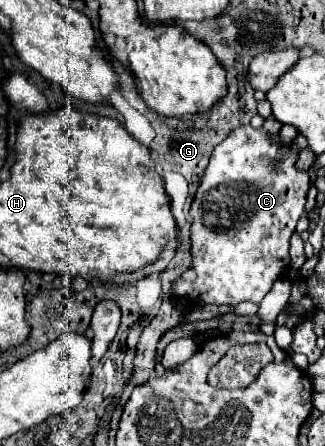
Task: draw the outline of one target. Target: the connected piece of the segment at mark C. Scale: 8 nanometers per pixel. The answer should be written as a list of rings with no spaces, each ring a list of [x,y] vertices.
[[[251,125],[247,127],[239,127],[235,129],[221,145],[215,147],[211,159],[209,159],[209,165],[201,177],[201,183],[199,183],[199,189],[193,197],[193,203],[191,203],[191,215],[193,215],[193,227],[191,227],[191,253],[193,253],[193,271],[195,271],[195,281],[185,281],[185,279],[177,279],[173,283],[173,291],[181,297],[189,297],[189,299],[195,299],[199,303],[219,303],[219,305],[239,305],[243,301],[251,301],[251,303],[261,303],[261,299],[271,291],[273,283],[277,279],[281,279],[287,269],[289,269],[289,239],[291,235],[295,233],[295,225],[303,213],[303,207],[305,207],[305,195],[307,195],[307,189],[309,189],[309,175],[307,171],[299,171],[295,167],[297,163],[297,157],[299,157],[299,147],[295,143],[283,143],[279,135],[269,135],[263,127],[255,129]]]

